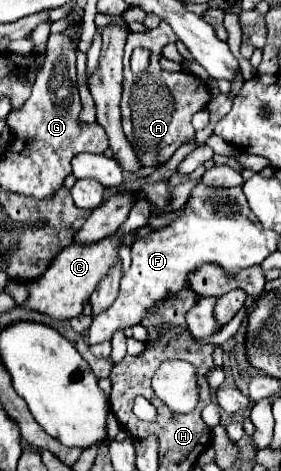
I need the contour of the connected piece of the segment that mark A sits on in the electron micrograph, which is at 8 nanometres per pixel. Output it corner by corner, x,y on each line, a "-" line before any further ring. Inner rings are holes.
160,21
156,29
148,29
146,33
128,33
128,41
124,47
124,93
120,99
122,109
122,127
124,135
136,149
136,155
142,163
142,167
152,167
156,163
166,163
174,151
184,145
188,139
194,137
192,127
192,115
200,109
204,109
210,101
208,85
202,81
188,81
186,71
164,71
160,67
159,60
162,49
170,42
174,42
177,36
168,23
-
134,47
142,47
150,51
150,65
144,75
140,75
140,81
134,81
134,73
130,71
130,55

